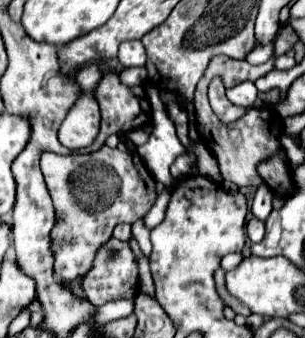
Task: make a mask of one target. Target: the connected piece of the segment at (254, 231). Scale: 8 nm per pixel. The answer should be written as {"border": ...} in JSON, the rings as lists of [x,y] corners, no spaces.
{"border":[[[252,217],[252,219],[248,221],[246,233],[248,233],[248,239],[250,239],[252,243],[260,243],[260,241],[264,239],[264,223],[258,221],[256,217]]]}

